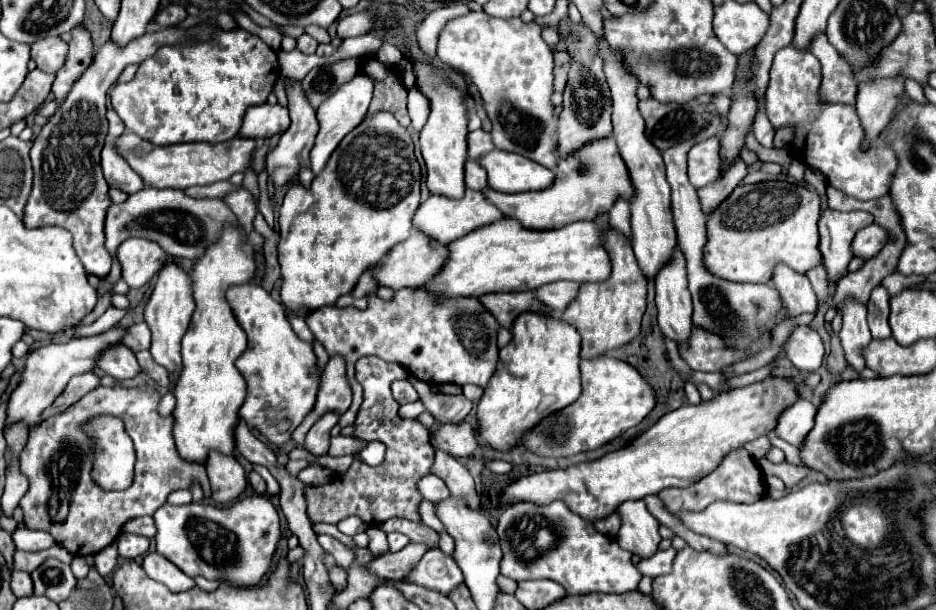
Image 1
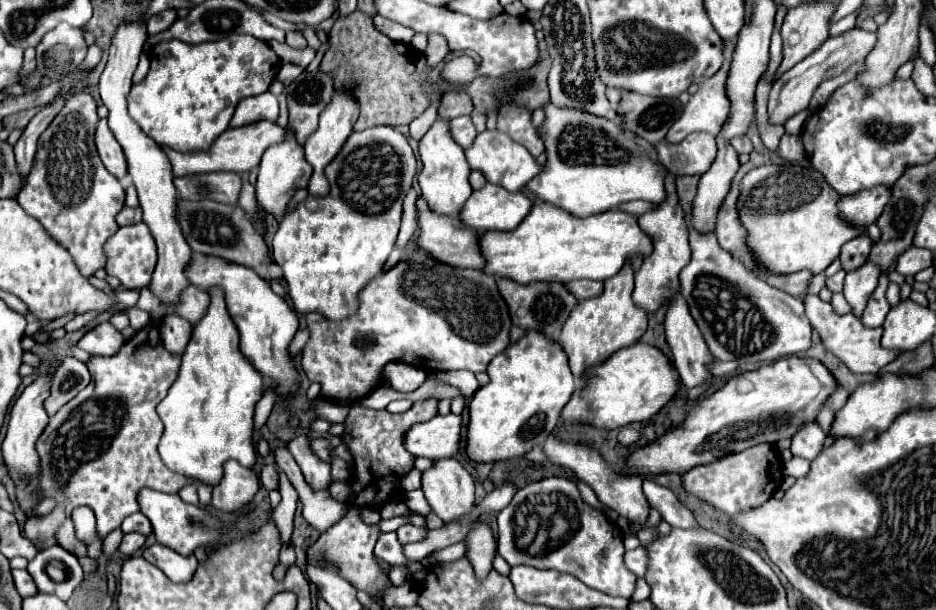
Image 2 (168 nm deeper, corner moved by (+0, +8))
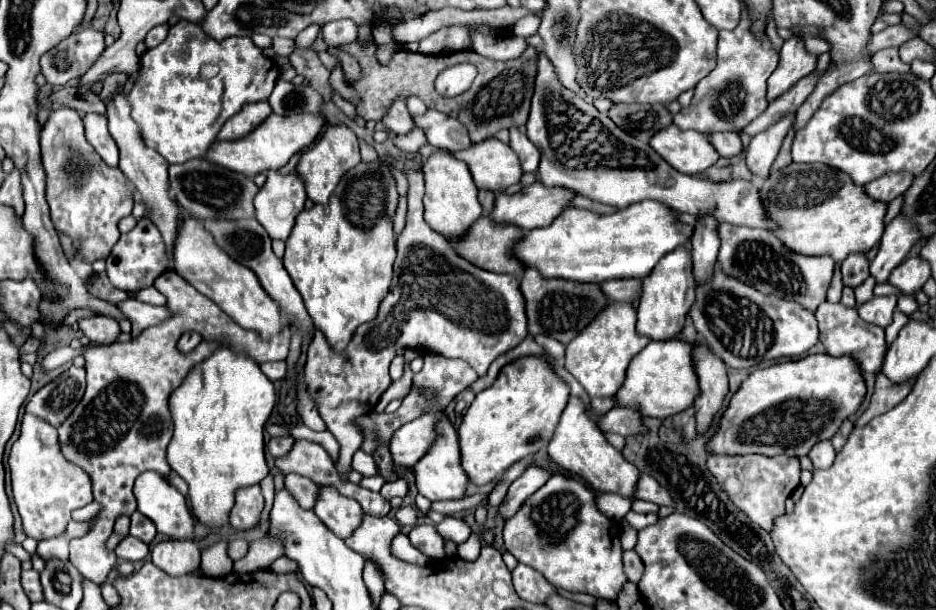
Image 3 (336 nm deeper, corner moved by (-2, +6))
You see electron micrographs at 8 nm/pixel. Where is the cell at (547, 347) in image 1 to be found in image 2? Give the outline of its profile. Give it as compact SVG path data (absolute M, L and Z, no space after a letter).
M529 331L519 343L509 345L493 359L487 367L487 375L491 377L489 385L475 391L469 403L467 459L473 463L505 461L543 445L559 425L561 409L575 391L575 377L569 371L561 345L543 339L537 331Z

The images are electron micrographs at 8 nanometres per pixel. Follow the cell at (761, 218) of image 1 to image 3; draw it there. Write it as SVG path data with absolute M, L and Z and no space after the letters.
M791 163L779 171L771 169L769 177L763 181L761 189L761 203L765 209L765 215L769 221L777 223L777 229L771 233L787 247L793 249L793 253L803 253L803 255L829 255L837 263L841 263L849 253L867 253L873 245L879 243L881 233L885 229L883 217L887 211L885 203L873 201L865 195L863 187L857 187L845 177L845 173L827 167L827 165L807 165L807 163Z

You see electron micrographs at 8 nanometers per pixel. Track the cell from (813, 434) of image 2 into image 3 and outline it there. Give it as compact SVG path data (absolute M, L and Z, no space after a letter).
M819 441L809 451L809 459L815 469L827 469L833 463L833 457L835 457L835 449L831 441Z

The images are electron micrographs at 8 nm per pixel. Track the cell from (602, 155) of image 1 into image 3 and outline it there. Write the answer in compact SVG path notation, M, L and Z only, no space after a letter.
M539 53L539 75L535 79L535 93L531 101L531 113L527 121L527 135L541 147L539 181L545 187L563 187L579 197L599 201L613 207L627 207L643 199L653 199L677 213L691 215L713 215L719 221L733 225L749 225L761 229L773 229L775 225L765 217L759 201L759 191L749 181L723 181L711 183L699 177L683 175L665 163L651 145L627 137L607 113L601 113L593 105L579 101L575 93L565 89L555 73L549 59Z

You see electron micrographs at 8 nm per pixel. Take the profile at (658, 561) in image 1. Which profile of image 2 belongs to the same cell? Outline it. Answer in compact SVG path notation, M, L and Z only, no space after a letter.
M637 547L633 551L627 551L625 553L625 565L631 573L635 573L637 577L643 577L645 571L647 571L647 565L649 565L649 559L647 559L647 551L643 547Z

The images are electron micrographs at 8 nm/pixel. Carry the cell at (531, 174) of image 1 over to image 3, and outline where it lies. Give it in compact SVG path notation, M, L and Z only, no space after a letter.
M495 137L475 143L465 151L457 151L455 157L469 165L479 189L489 189L493 193L519 183L523 175L517 153Z

